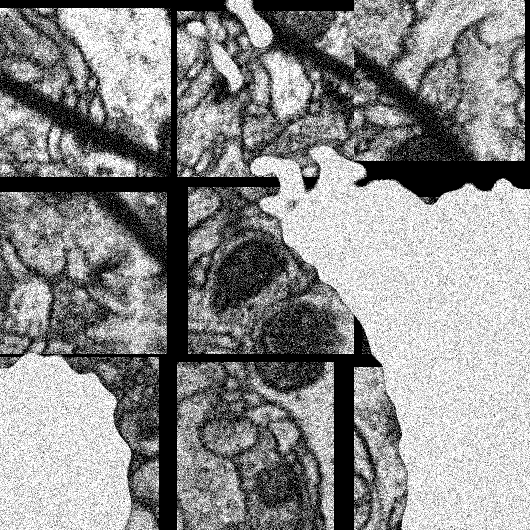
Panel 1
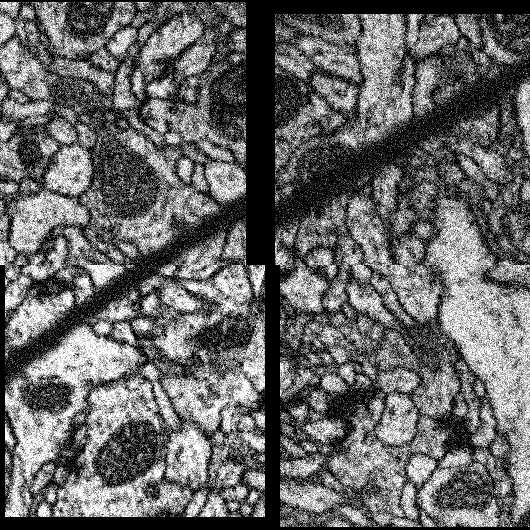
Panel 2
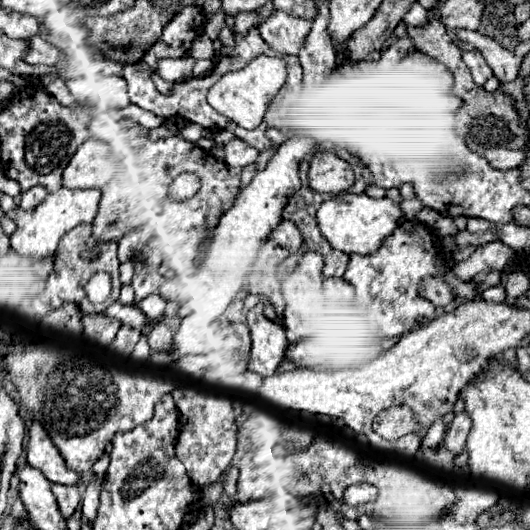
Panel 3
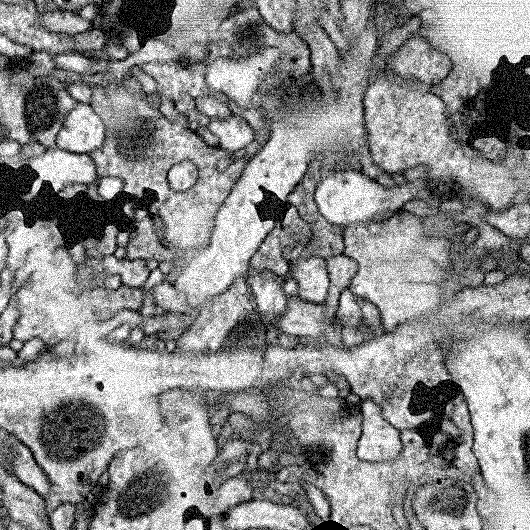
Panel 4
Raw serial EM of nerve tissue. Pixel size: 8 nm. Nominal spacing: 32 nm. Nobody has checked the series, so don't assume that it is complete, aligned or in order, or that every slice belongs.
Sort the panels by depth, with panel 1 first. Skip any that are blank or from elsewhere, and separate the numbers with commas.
1, 2, 4, 3

